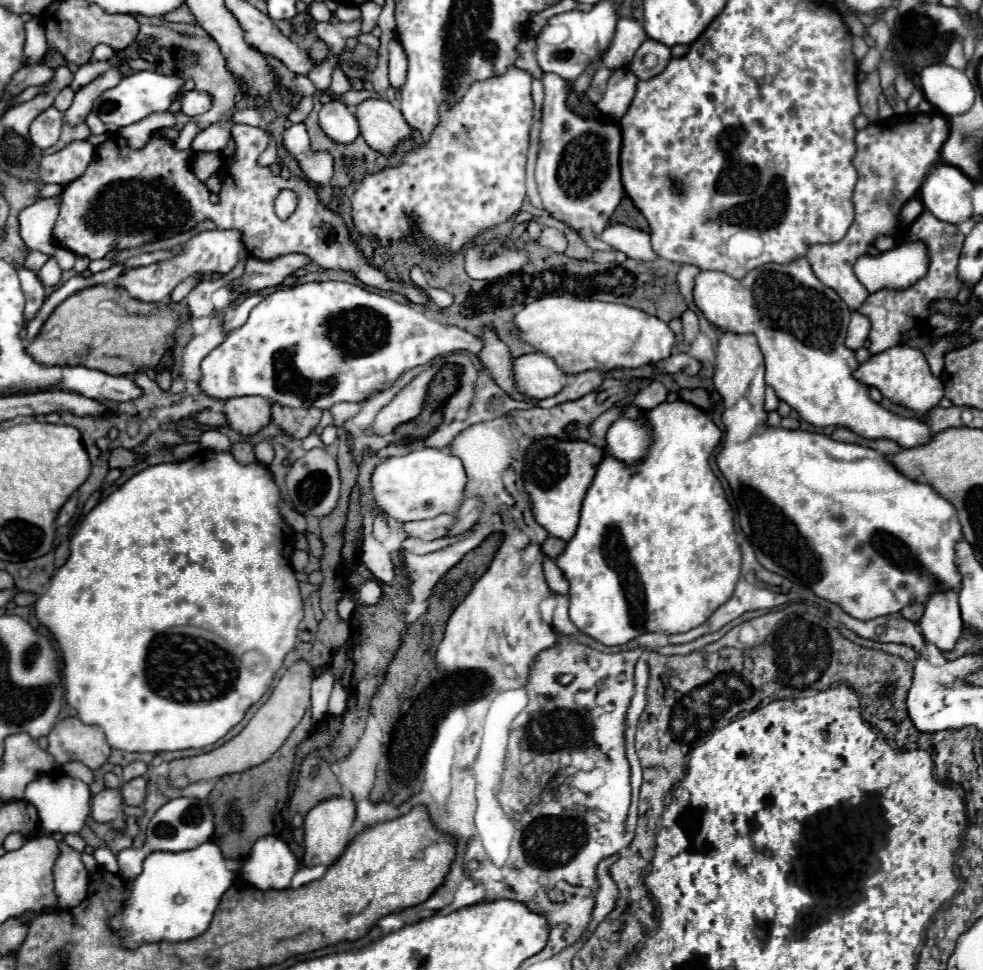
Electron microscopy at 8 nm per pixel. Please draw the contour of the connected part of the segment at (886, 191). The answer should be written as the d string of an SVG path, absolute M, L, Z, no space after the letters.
M940 112L932 114L906 114L894 116L882 122L868 124L856 134L856 154L852 164L858 172L858 182L854 188L854 222L848 234L834 244L814 244L808 248L806 258L812 264L812 270L820 282L836 290L840 298L848 304L850 310L856 310L866 298L868 290L860 286L852 266L860 254L868 254L868 248L882 234L896 234L900 208L918 194L920 182L932 162L938 160L940 148L946 142L950 132L948 118Z

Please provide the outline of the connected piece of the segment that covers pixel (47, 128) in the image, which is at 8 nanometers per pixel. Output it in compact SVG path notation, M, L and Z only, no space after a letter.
M54 106L38 114L30 126L30 138L38 148L50 148L58 142L62 130L62 112Z

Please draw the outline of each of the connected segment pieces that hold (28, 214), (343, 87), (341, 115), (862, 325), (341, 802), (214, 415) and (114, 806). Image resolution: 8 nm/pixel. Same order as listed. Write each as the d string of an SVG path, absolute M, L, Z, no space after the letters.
M60 196L42 198L20 212L20 234L30 250L40 250L54 256L56 244L52 238L54 222L60 214Z
M334 70L334 74L332 74L332 86L330 86L330 90L332 90L332 94L338 98L338 96L342 96L344 92L348 92L350 90L350 84L348 84L348 80L346 80L346 76L340 72L340 70Z
M332 100L322 106L320 110L320 128L324 134L338 142L338 144L350 144L360 134L356 116L346 108L342 100Z
M852 312L852 320L848 326L848 334L846 334L846 346L850 350L862 348L868 338L868 330L870 330L868 318L864 318L860 312Z
M344 794L318 802L304 818L304 848L306 848L304 866L332 864L334 860L338 860L348 844L348 834L350 834L354 816L356 816L356 804Z
M202 410L202 412L194 414L194 420L198 424L206 424L206 426L212 426L212 428L218 428L218 426L226 424L224 414L222 412L214 412L214 410Z
M102 790L90 800L90 816L96 822L114 822L114 818L122 812L122 796L120 792Z

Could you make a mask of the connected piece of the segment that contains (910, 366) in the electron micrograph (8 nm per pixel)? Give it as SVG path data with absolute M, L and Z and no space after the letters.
M898 344L894 348L888 348L880 354L870 356L866 362L862 362L854 370L854 378L860 380L864 386L878 388L884 398L916 412L920 418L924 418L934 406L938 406L940 398L944 396L942 380L930 372L924 354L920 350L904 346L904 344Z

